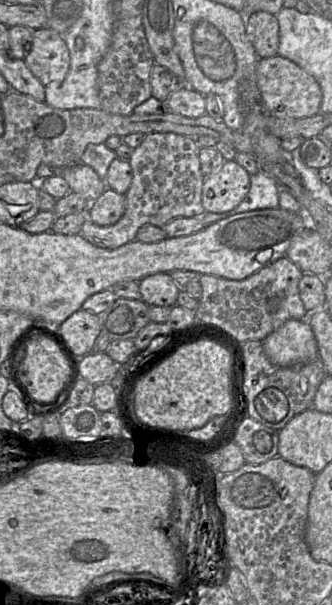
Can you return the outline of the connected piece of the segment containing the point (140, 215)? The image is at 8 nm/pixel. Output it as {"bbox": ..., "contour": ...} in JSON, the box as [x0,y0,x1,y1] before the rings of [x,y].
{"bbox":[80,133,205,249],"contour":[[[176,133],[146,134],[129,160],[132,183],[125,194],[124,215],[109,226],[99,226],[87,219],[80,234],[97,247],[116,249],[136,240],[138,230],[145,224],[163,227],[176,218],[202,215],[205,212],[202,205],[204,176],[200,169],[199,151],[195,139],[188,136]]]}

